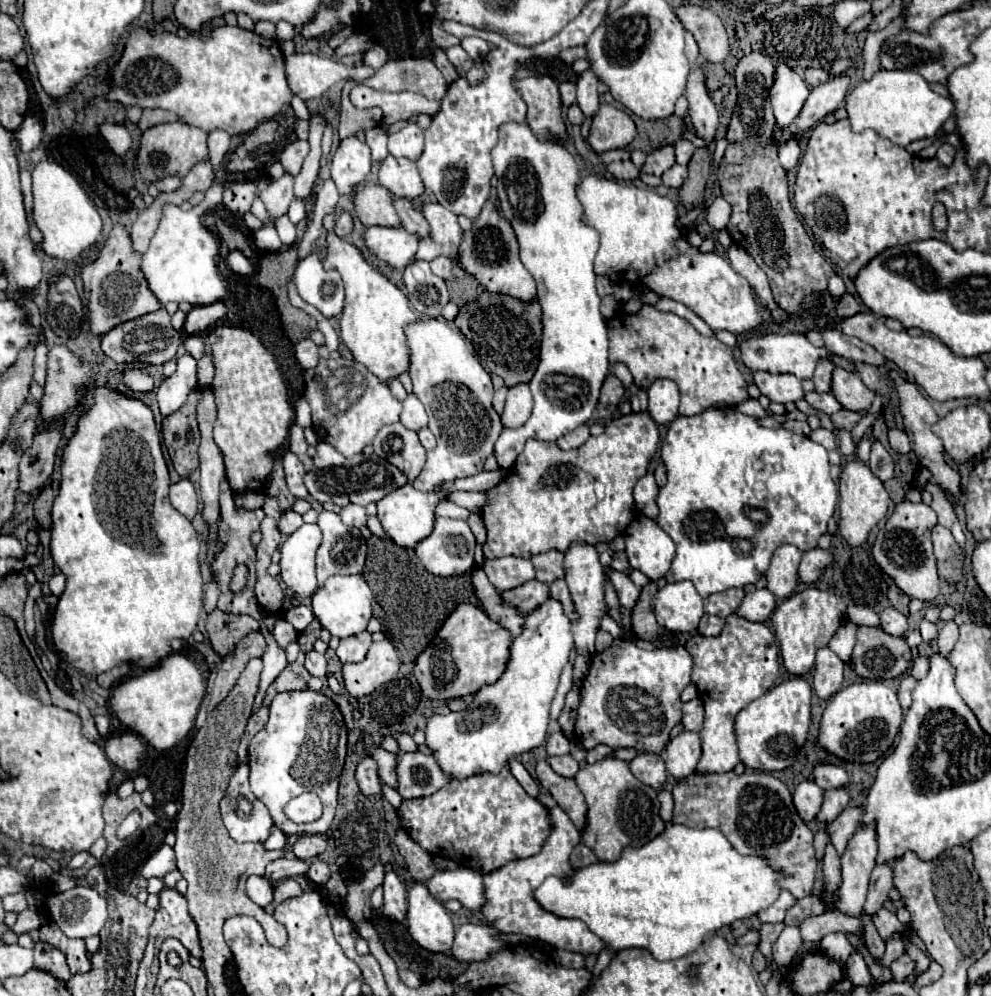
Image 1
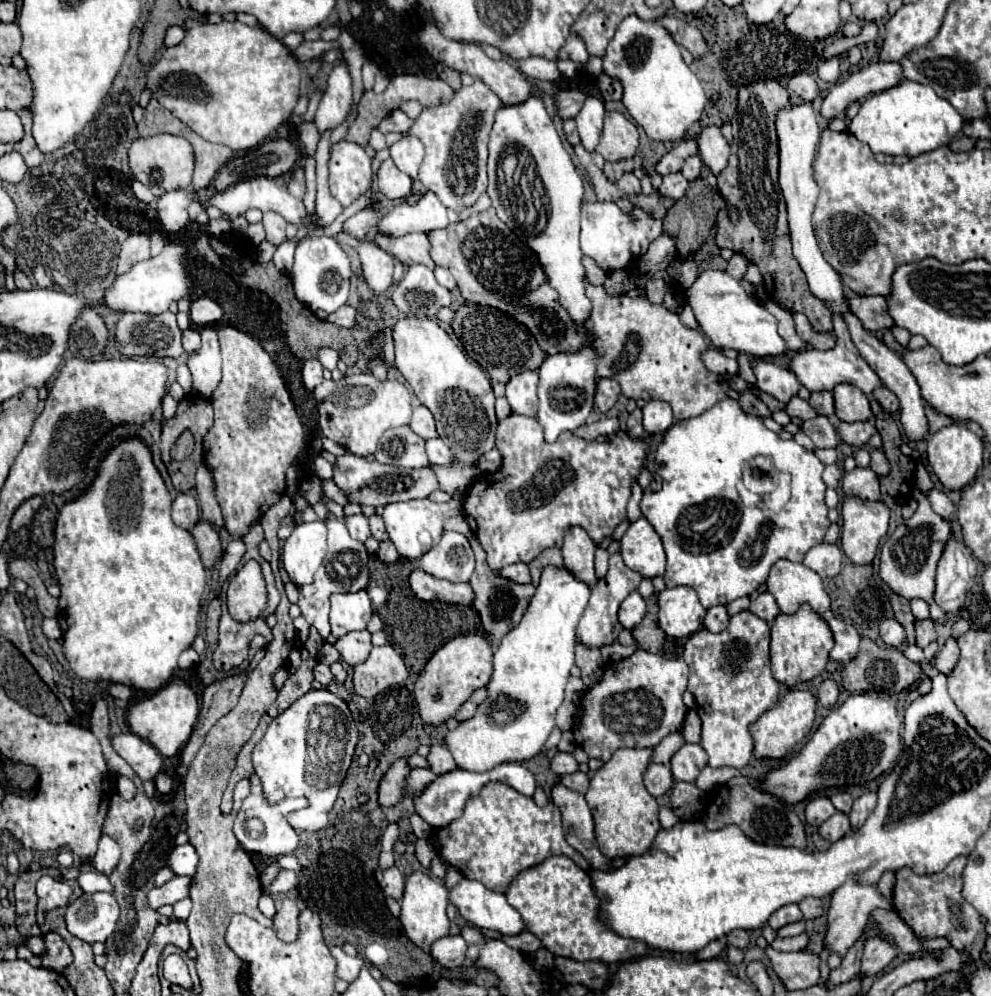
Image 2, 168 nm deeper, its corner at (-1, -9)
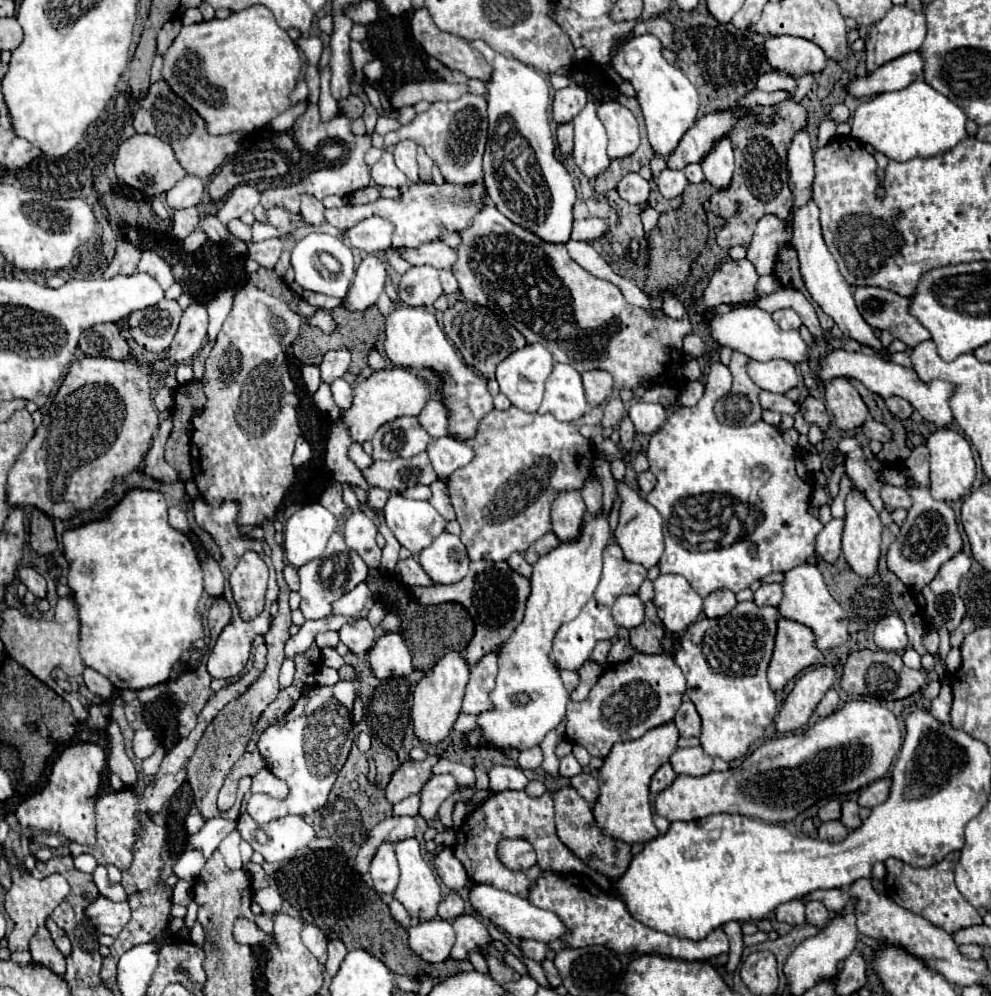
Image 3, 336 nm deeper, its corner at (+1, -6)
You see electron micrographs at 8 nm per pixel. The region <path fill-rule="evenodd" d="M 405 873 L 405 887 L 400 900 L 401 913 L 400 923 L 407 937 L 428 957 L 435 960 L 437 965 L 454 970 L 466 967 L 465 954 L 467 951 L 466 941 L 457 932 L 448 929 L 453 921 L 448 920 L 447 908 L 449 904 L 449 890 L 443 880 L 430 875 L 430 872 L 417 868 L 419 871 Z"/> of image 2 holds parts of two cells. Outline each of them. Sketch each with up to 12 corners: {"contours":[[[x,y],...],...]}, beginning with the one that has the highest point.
{"contours":[[[405,873],[400,923],[423,952],[449,935],[443,880]],[[457,932],[436,939],[428,957],[454,970],[466,967],[466,941]]]}

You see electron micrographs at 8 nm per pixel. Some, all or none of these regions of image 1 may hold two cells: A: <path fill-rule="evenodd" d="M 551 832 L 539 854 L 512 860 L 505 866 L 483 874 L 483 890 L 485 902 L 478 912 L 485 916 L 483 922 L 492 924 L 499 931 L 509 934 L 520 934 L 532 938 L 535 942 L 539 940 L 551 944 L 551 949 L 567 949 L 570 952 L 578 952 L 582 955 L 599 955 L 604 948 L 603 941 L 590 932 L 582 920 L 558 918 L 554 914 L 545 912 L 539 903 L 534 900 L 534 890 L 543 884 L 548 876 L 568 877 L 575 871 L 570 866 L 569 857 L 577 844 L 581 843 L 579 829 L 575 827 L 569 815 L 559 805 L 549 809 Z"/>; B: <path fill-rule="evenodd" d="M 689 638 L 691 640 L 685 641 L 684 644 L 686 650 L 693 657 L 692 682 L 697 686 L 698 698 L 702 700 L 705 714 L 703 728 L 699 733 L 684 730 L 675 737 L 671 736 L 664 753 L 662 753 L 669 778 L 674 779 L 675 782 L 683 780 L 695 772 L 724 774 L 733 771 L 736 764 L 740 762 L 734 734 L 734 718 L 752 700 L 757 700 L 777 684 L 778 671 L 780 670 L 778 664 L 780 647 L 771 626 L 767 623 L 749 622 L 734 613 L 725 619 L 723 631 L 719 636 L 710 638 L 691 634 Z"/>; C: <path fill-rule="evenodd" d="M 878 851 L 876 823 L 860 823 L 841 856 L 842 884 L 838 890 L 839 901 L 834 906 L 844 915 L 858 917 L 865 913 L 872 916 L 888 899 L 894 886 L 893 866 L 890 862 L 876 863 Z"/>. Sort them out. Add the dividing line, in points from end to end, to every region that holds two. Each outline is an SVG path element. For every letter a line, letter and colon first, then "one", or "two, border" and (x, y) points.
A: one
B: two, border (698, 733), (701, 742), (701, 755), (696, 763), (696, 771)
C: two, border (876, 863), (871, 870), (865, 900), (861, 908), (862, 912)

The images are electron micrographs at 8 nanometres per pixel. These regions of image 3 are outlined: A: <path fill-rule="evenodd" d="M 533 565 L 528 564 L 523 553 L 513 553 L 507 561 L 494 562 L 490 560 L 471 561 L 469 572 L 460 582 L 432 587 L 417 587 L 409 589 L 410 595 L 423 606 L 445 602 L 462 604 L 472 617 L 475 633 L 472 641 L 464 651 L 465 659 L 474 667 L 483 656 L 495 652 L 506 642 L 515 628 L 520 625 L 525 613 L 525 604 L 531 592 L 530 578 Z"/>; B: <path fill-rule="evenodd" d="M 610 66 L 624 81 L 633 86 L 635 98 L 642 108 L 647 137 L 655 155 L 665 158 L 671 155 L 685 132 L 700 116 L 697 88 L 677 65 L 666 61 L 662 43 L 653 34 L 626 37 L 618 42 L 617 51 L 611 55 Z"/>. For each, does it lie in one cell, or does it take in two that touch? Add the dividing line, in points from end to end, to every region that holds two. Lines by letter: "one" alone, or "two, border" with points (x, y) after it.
A: two, border (507, 561), (515, 571), (528, 579)
B: one

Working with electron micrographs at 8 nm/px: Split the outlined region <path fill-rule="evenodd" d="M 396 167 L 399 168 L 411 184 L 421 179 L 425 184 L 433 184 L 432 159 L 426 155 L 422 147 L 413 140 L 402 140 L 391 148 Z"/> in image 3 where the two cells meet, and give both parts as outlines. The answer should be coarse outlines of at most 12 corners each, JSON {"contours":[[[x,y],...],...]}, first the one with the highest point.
{"contours":[[[402,140],[391,148],[396,167],[418,182],[418,145]],[[417,147],[419,179],[433,184],[432,159]]]}

